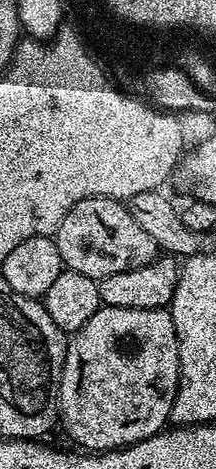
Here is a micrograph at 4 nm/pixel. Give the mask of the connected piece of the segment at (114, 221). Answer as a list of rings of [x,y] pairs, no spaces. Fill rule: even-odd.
[[[90,196],[77,202],[77,206],[61,218],[53,239],[64,265],[70,271],[85,274],[97,282],[109,274],[121,274],[121,270],[151,264],[161,252],[148,231],[133,218],[124,201],[104,196]]]

